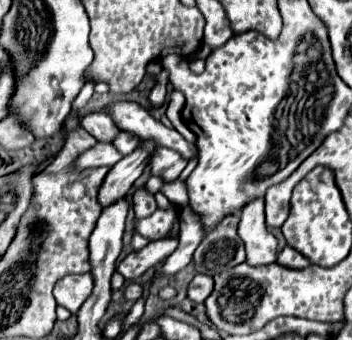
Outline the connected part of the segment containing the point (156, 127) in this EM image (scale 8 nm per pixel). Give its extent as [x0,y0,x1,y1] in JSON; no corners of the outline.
[107,102,197,160]

